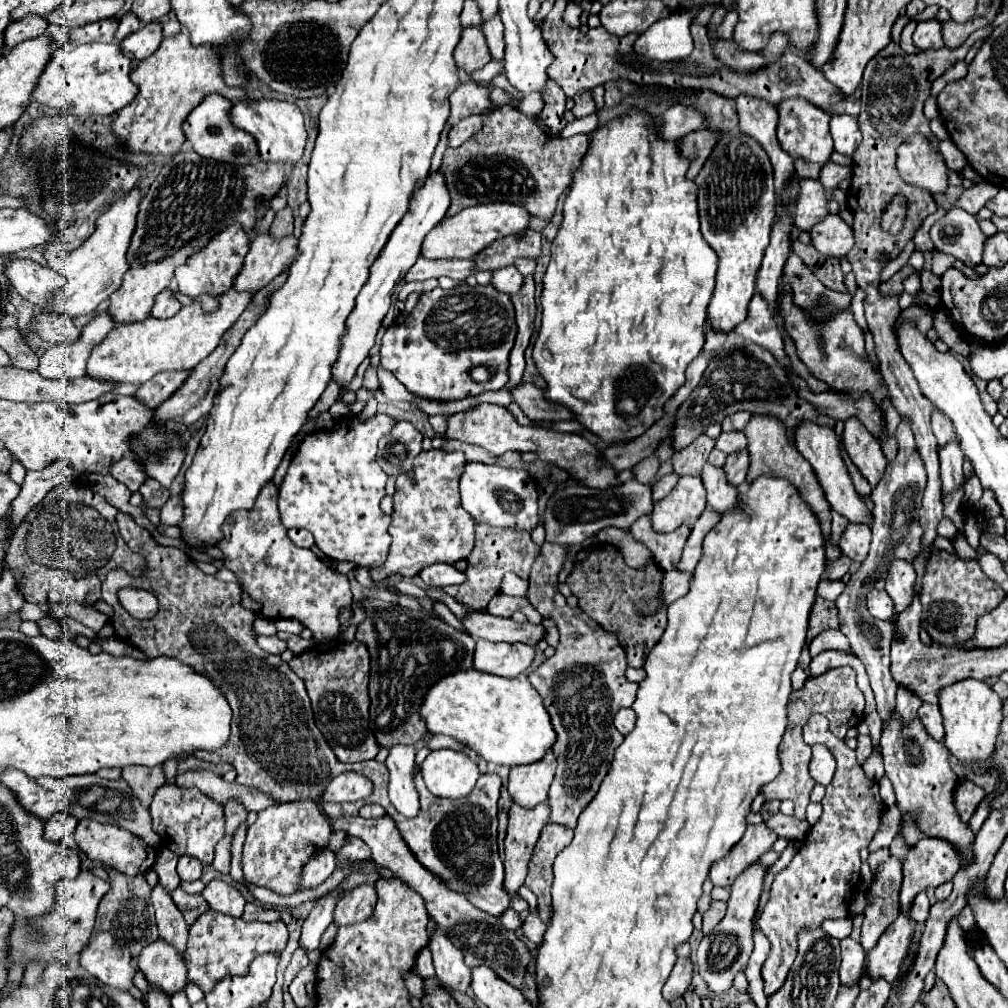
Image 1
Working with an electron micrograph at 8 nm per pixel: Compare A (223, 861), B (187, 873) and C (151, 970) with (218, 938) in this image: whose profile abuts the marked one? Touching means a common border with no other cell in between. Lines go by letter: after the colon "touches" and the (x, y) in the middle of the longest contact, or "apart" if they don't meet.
A: apart
B: apart
C: touches (186, 970)

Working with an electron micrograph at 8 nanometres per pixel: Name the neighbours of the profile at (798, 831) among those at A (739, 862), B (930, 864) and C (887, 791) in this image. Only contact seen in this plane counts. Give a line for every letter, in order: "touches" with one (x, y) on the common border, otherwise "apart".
A: touches (771, 830)
B: apart
C: apart

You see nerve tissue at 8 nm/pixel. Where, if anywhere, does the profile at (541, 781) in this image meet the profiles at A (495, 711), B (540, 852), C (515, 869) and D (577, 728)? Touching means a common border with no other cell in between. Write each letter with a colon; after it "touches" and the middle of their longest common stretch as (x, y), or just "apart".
A: touches (532, 763)
B: apart
C: touches (528, 808)
D: touches (554, 774)

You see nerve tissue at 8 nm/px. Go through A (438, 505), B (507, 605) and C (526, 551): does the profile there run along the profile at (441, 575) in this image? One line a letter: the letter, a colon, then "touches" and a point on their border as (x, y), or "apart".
A: touches (434, 563)
B: apart
C: touches (460, 584)

